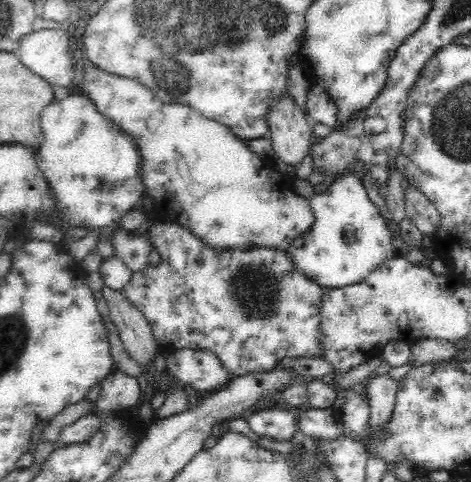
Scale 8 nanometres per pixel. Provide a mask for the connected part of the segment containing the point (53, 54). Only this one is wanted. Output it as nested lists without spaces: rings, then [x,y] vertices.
[[[62,27],[30,32],[22,38],[18,57],[32,73],[44,77],[52,87],[67,87],[73,83],[74,61],[70,54],[70,39]]]

